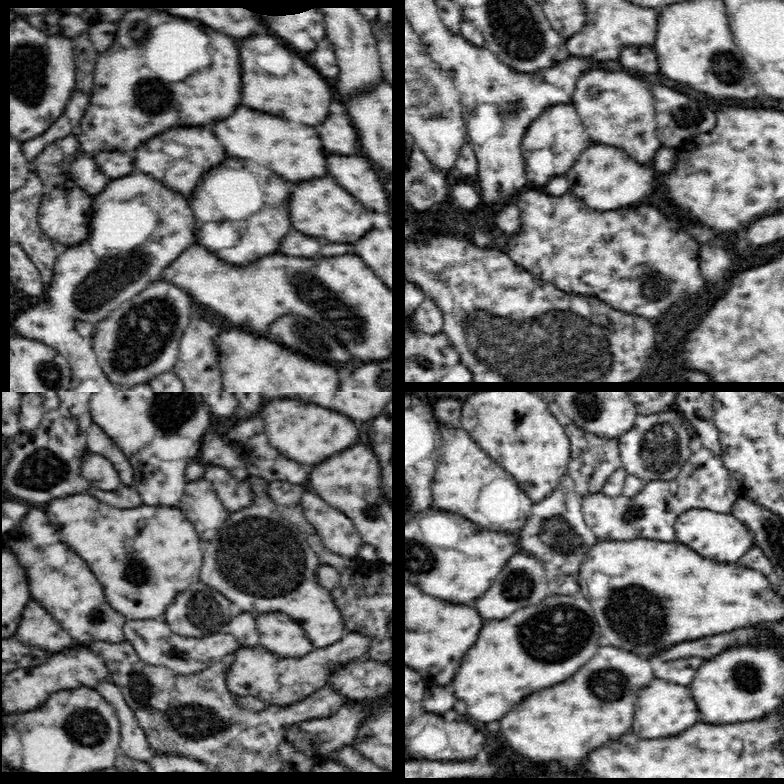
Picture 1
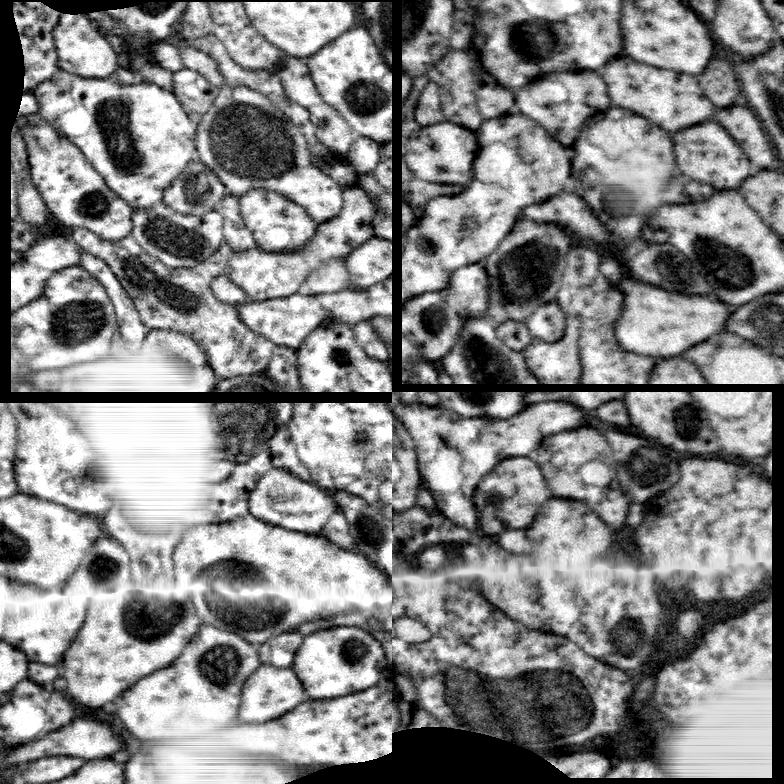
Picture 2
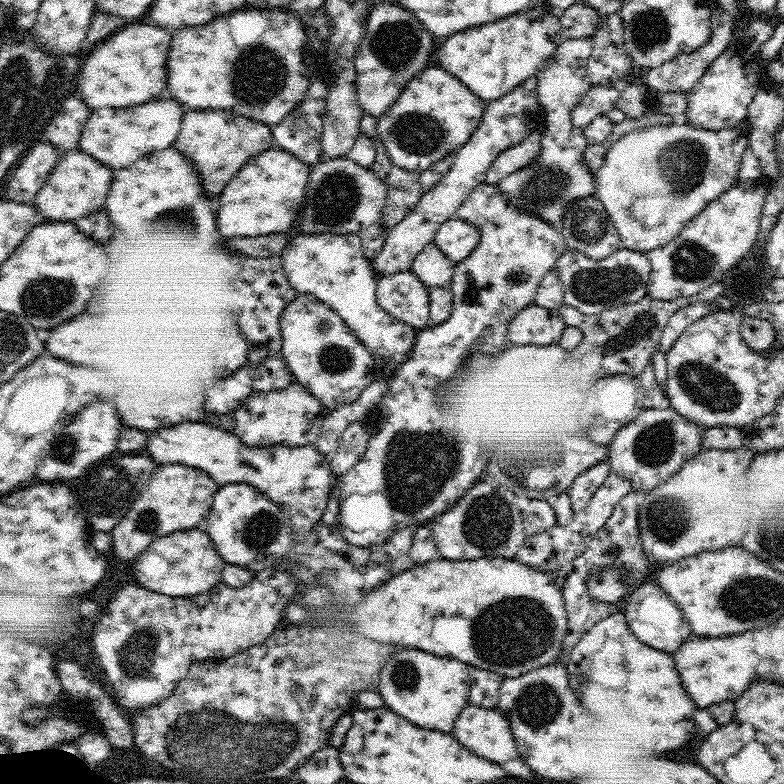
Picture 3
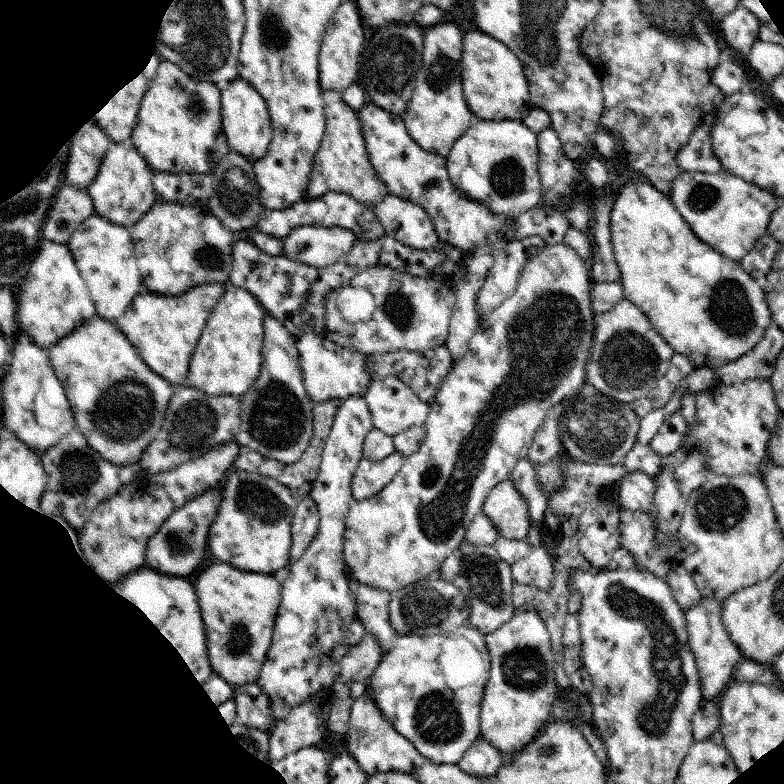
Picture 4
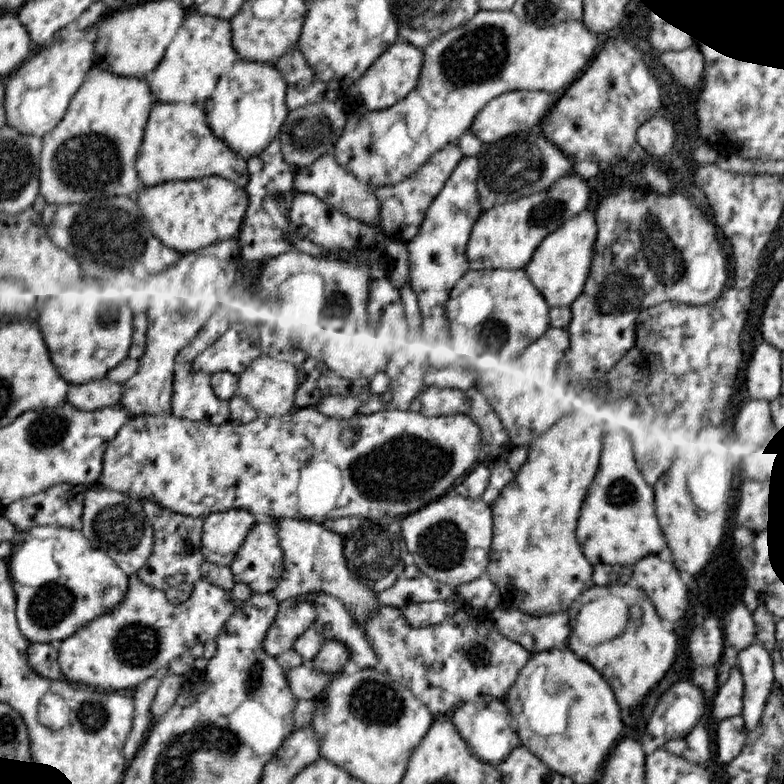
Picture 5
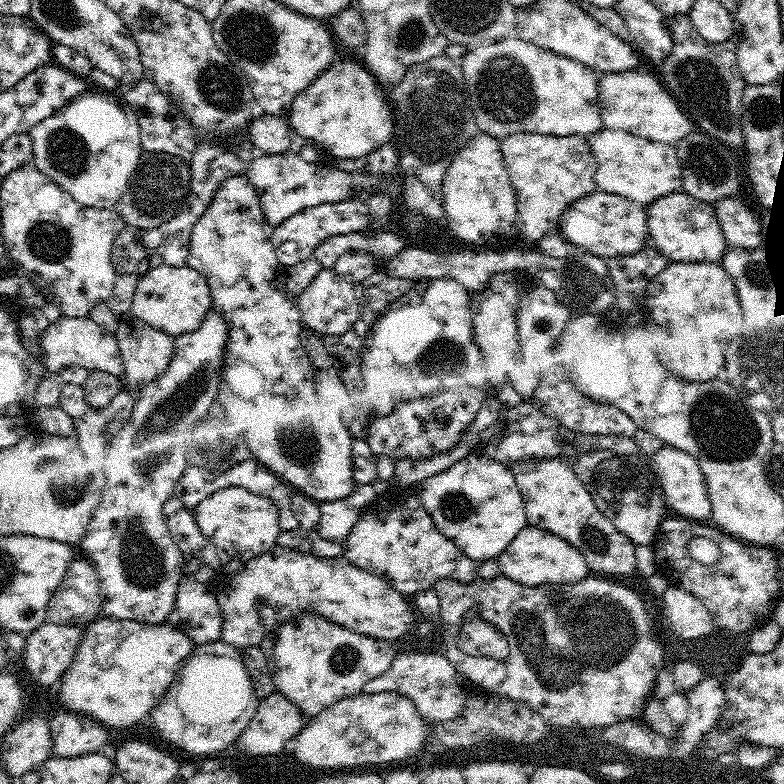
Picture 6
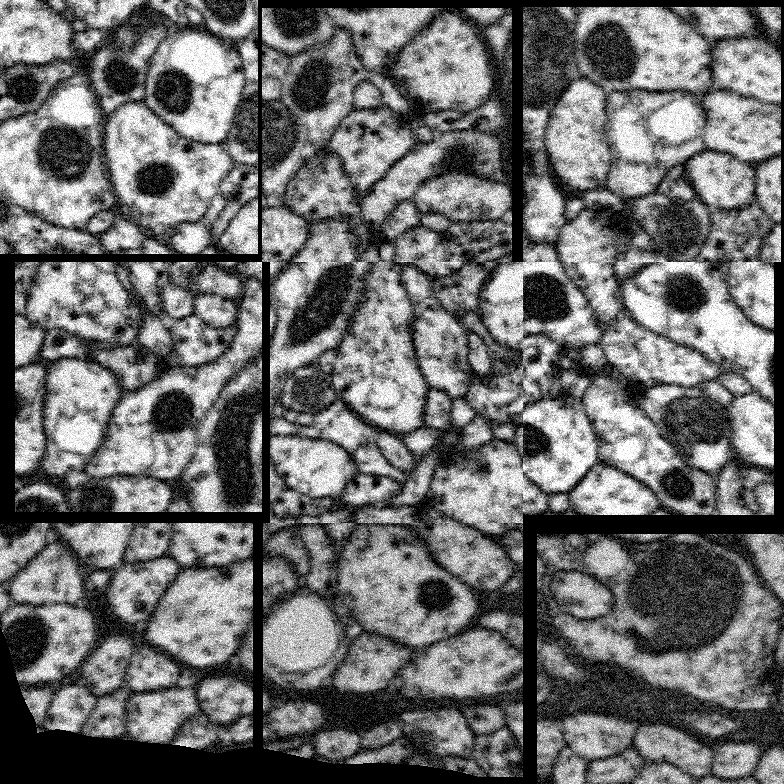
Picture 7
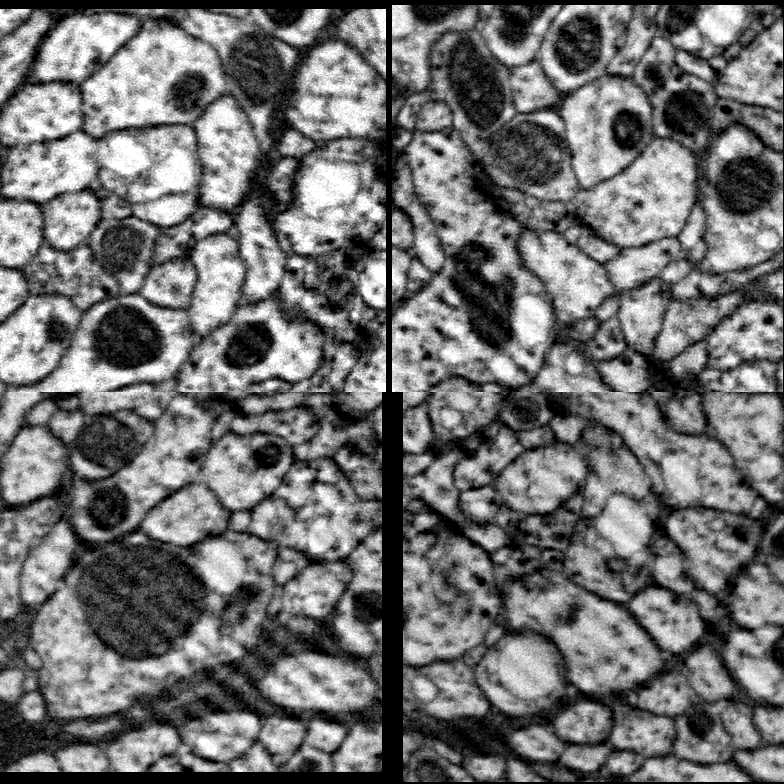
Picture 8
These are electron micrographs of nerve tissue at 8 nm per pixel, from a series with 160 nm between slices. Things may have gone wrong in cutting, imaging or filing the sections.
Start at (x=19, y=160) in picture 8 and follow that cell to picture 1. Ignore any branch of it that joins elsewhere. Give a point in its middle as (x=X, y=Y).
(x=293, y=152)

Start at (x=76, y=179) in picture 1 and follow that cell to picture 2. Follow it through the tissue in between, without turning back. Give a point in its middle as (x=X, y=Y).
(x=454, y=74)

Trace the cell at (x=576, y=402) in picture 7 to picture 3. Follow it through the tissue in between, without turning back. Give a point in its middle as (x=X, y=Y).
(x=248, y=532)

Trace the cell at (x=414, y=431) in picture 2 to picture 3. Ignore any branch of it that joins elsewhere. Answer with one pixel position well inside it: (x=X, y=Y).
(x=299, y=480)

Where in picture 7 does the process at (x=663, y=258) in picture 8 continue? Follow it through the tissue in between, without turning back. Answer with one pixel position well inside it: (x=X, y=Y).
(x=189, y=241)

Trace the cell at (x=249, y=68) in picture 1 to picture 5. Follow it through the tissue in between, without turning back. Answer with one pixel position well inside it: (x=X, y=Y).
(x=131, y=43)

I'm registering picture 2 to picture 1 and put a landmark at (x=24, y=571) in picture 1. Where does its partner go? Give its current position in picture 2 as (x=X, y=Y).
(x=16, y=160)

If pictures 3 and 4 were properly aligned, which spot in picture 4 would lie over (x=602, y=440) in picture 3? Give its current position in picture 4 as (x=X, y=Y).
(x=624, y=497)

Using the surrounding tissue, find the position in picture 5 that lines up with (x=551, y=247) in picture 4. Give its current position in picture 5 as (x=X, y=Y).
(x=489, y=410)

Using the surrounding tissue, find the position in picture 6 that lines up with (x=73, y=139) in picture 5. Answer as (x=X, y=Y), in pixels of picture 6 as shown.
(x=517, y=64)

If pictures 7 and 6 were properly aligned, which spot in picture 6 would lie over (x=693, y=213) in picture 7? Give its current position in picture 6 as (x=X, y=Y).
(x=591, y=259)

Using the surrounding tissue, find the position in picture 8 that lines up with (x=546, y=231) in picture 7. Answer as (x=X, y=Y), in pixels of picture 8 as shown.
(x=257, y=262)

